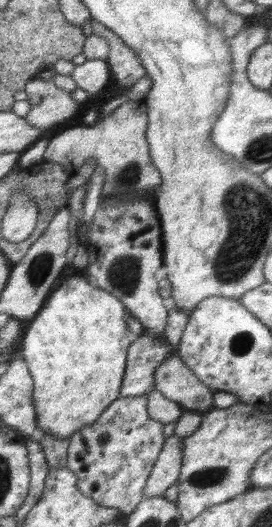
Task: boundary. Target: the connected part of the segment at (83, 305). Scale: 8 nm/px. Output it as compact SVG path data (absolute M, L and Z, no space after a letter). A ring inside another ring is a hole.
M84 274L65 280L48 299L29 324L20 351L34 382L32 397L38 435L47 433L55 438L72 438L79 429L93 425L120 397L128 348L133 341L129 330L129 312L116 295L95 286Z

